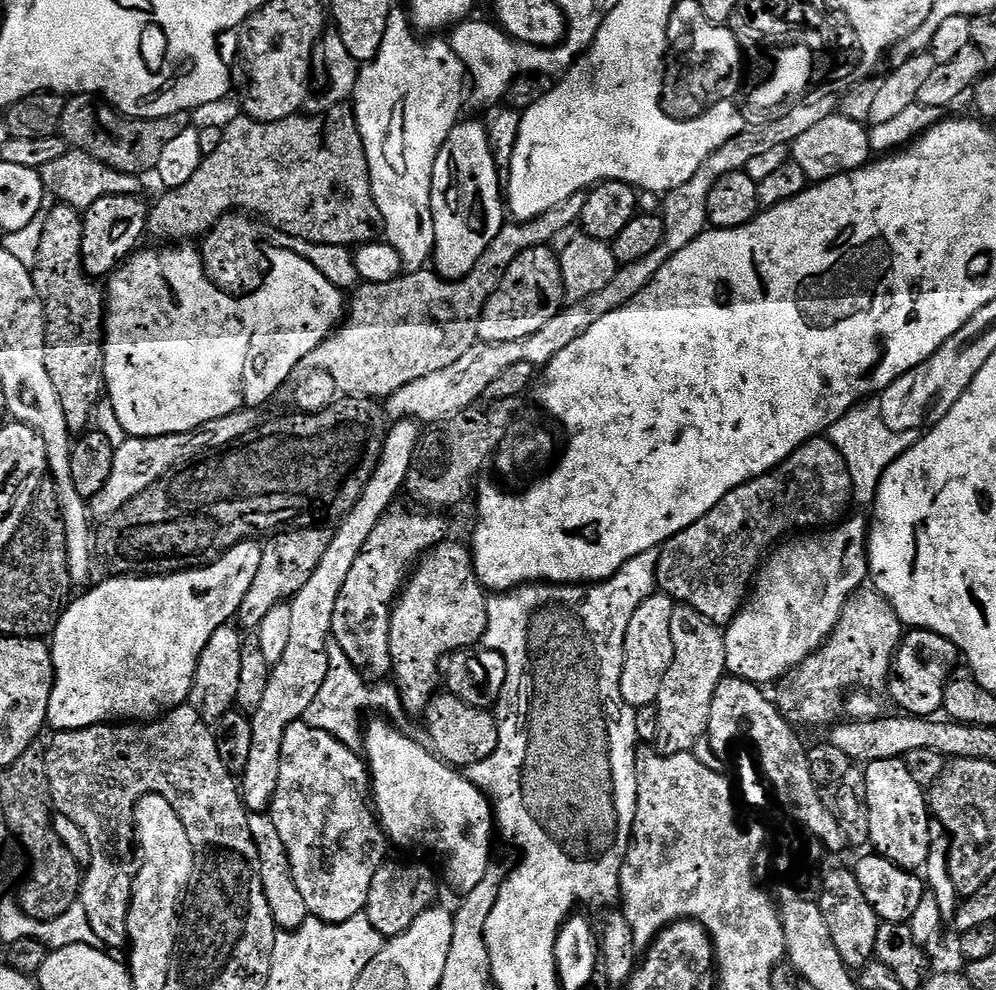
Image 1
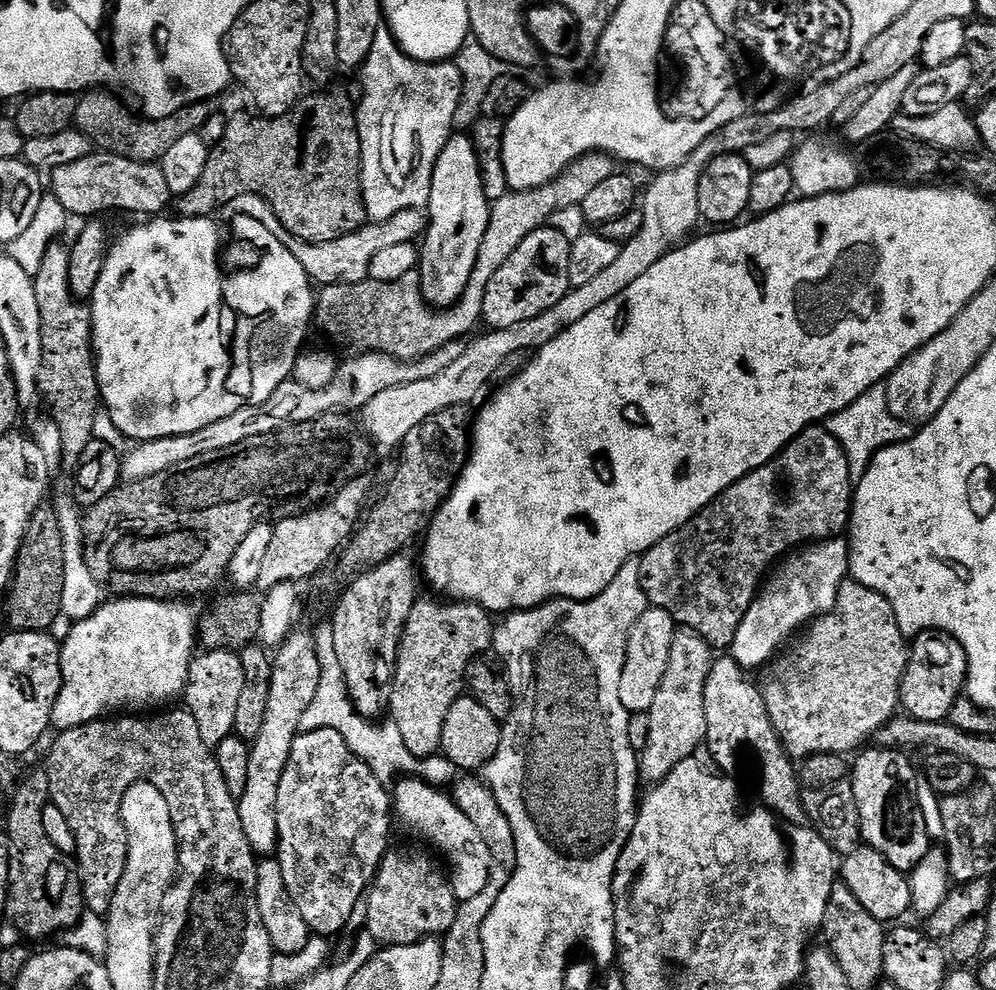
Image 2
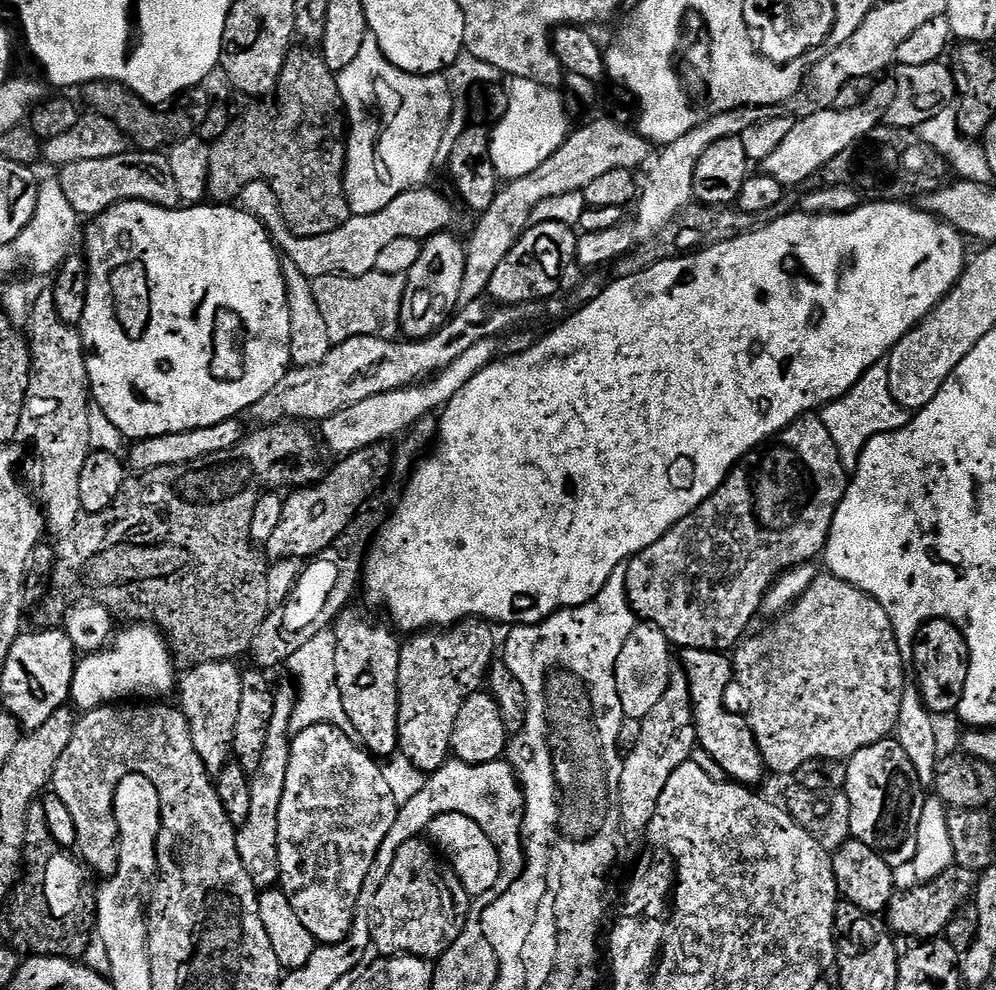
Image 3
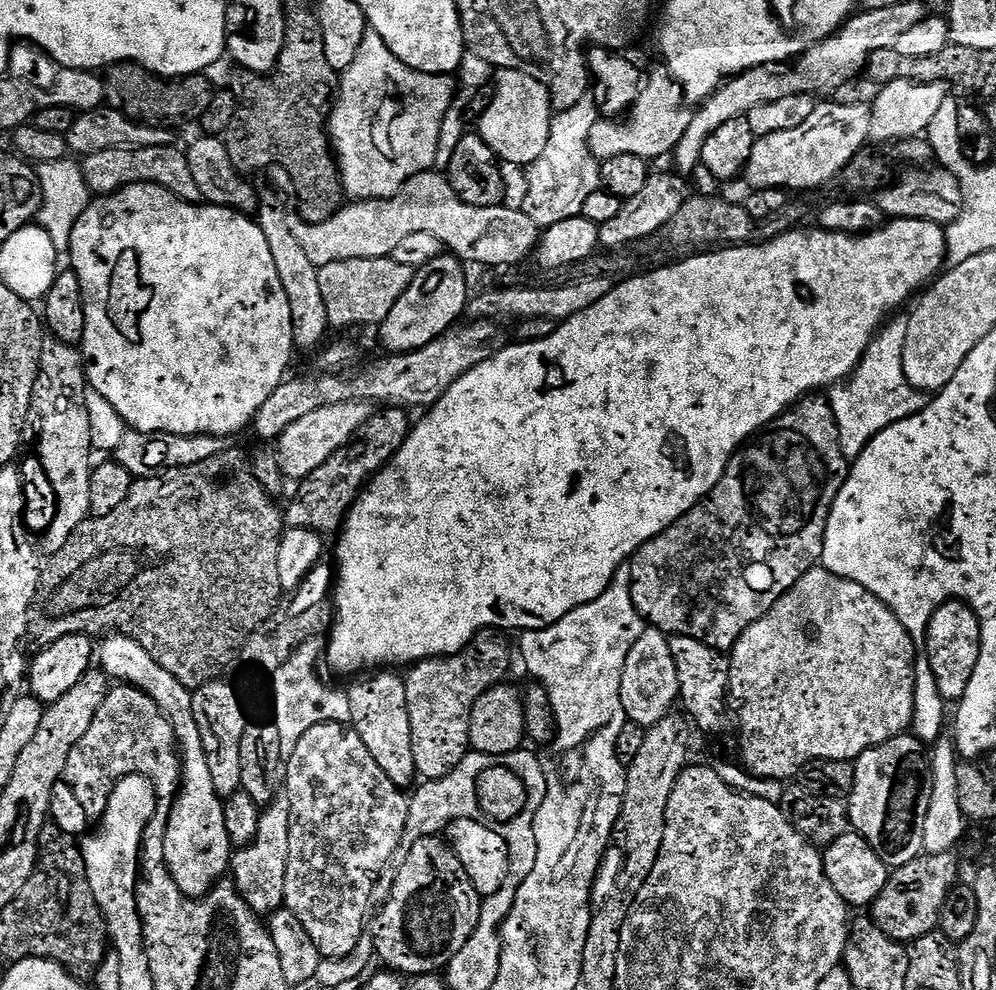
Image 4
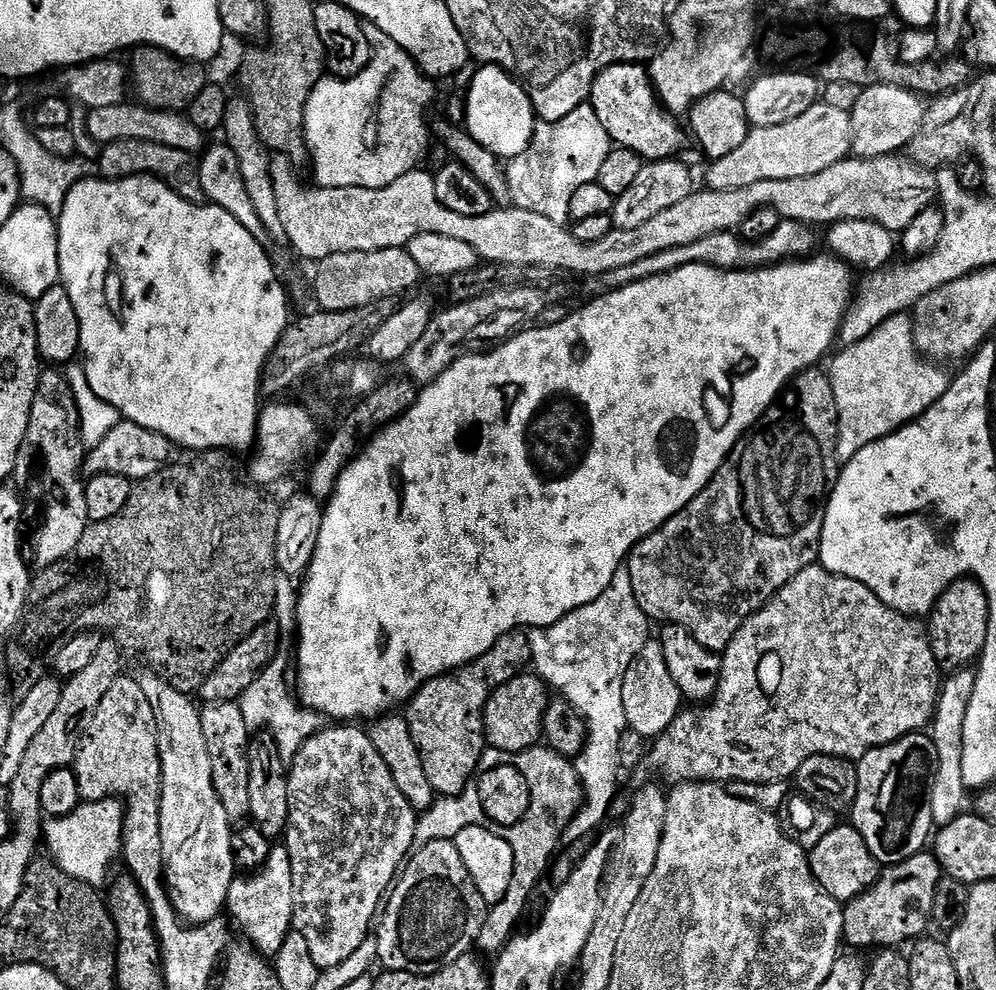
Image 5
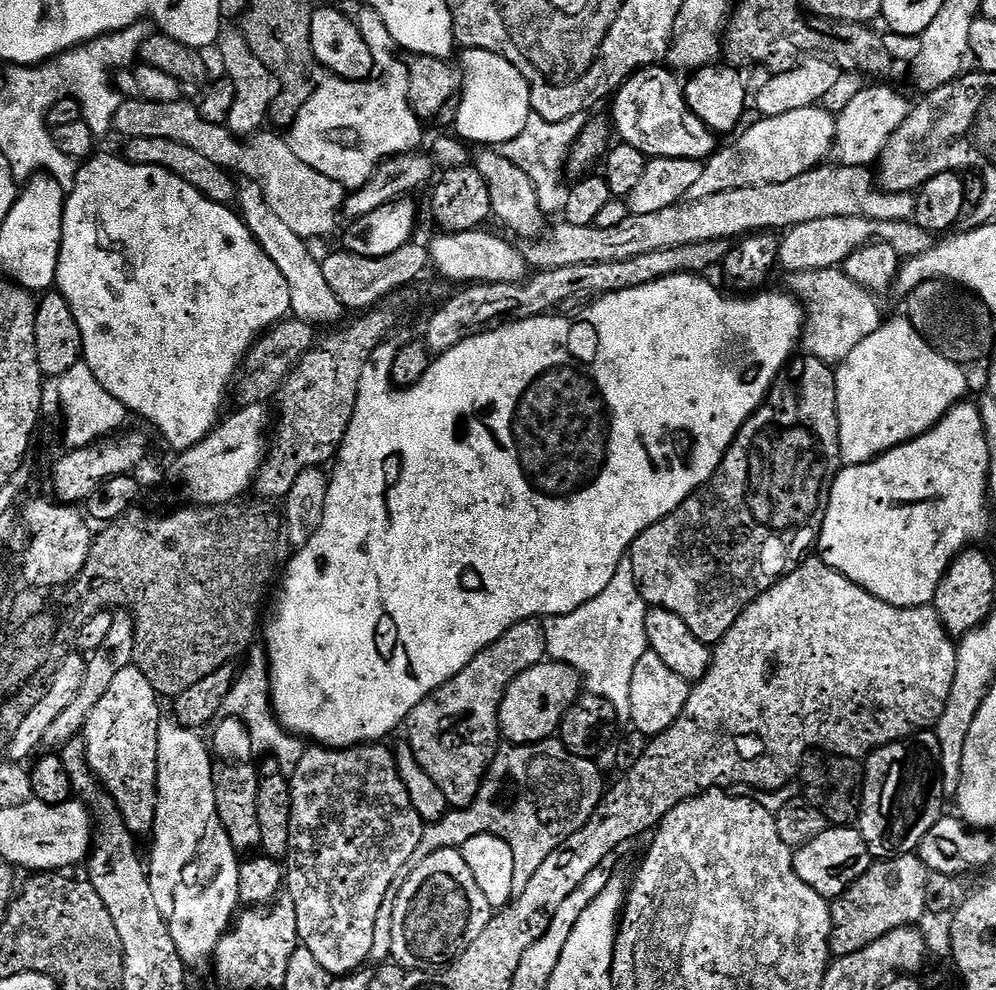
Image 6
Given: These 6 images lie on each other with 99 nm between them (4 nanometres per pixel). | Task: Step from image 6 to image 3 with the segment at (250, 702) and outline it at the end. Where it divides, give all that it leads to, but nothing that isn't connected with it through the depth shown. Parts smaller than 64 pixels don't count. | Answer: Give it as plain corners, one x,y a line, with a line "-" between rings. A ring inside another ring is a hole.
327,628
298,650
287,662
287,669
298,676
298,695
294,714
291,716
291,733
298,733
318,724
334,724
344,731
352,730
349,715
342,703
337,682
337,636

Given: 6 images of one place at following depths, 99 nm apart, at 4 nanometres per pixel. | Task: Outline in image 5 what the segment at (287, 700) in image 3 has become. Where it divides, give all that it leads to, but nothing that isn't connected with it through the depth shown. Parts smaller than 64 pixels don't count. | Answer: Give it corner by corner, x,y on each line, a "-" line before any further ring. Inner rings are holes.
274,846
270,850
270,858
266,858
261,868
251,874
237,875
230,882
226,912
231,923
242,933
243,939
257,952
268,958
279,954
282,944
294,930
294,870
290,866
287,847

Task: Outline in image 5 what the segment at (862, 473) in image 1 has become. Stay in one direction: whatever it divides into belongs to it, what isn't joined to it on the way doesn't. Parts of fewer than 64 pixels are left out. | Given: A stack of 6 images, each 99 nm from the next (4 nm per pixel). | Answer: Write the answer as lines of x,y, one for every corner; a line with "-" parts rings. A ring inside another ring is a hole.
908,314
886,318
886,322
882,322
878,330
862,338
862,342
854,342
841,347
839,349
841,352
837,351
831,357
832,368
829,367
827,373
832,379
834,398
838,406
840,423
836,430
836,457
842,462
854,458
854,454
870,446
870,442
878,442
890,433
897,432
905,424
912,423
946,394
950,376
940,369
943,367
937,366
933,361
920,355
912,333
913,323
913,317

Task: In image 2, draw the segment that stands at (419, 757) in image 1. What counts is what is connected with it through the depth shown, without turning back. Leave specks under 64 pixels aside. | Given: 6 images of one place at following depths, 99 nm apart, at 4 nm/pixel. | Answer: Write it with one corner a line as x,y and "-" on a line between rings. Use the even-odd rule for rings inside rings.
415,778
401,779
396,786
396,792
394,788
395,815
399,819
401,816
422,839
429,840
448,859
448,864
452,867
452,872
450,871
450,883
457,901
463,902
476,897
477,894
482,894
482,890
486,890
488,881
494,875
494,861
490,846
482,838
482,834
478,834
478,826
474,826
474,822
466,814
462,814
462,810
457,806
455,799
449,793
441,790
439,787
432,787
424,780

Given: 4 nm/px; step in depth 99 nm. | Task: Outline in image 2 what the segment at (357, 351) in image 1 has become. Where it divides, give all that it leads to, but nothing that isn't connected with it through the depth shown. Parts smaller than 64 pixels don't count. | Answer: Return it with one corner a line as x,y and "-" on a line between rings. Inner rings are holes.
588,153
580,156
563,172
562,176
556,176
548,184
532,189
531,192
517,192
509,190
505,196
491,201
490,211
492,217
488,223
486,234
482,238
482,246
478,250
478,258
474,266
474,274
462,294
462,298
453,304
451,308
437,310
431,304
424,301
424,295
420,289
420,273
413,270
404,274
402,278
392,282
380,282
366,279
360,284
326,284
318,292
318,324
321,324
328,332
360,332
361,349
373,352
383,352
385,356
393,356
399,360
420,360
428,356
434,350
438,350
447,344
455,344
463,341
467,332
477,331
476,323
482,320
482,302
486,298
486,286
490,286
490,278
498,274
502,262
522,246
522,242
536,228
543,228
549,223
549,219
556,211
579,206
606,178
615,175
615,161
604,153

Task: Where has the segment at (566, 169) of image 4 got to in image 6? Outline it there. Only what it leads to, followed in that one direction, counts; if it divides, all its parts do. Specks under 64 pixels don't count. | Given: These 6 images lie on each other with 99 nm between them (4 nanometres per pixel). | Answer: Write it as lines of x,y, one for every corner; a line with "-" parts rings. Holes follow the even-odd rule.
575,115
574,118
562,122
550,123
545,119
527,120
523,132
516,139
501,145
500,151
510,162
514,162
534,182
538,196
539,208
546,216
561,213
569,198
569,185
560,184
560,170
567,161
571,148
587,123
585,115

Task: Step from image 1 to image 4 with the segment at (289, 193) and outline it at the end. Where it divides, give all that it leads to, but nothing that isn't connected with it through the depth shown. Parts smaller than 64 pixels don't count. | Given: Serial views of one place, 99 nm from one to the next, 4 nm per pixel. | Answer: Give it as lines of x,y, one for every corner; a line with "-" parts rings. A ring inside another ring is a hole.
289,7
286,12
286,38
282,54
278,58
271,74
258,72
235,73
230,91
236,95
236,113
234,122
223,134
223,142
230,156
230,162
245,174
260,172
263,168
281,168
292,183
292,192
296,195
296,208
299,219
308,224
326,222
345,203
346,193
340,183
340,169
336,162
336,153
328,135
328,117
330,105
338,92
338,73
326,62
326,46
322,43
322,26
315,11
309,8

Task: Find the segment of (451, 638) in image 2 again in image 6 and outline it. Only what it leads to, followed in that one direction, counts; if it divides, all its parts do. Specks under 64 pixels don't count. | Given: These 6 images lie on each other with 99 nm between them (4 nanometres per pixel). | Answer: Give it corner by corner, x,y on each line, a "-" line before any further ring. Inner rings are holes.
524,620
521,624
510,626
506,634
502,634
502,638
482,649
458,675
450,678
450,682
438,686
438,690
434,690
421,704
414,706
414,710
408,715
406,742
412,748
418,766
422,766
422,770
426,770
430,778
434,778
434,786
438,786
438,790
446,794
446,802
453,809
464,808
474,802
480,783
484,781
484,775
501,747
500,703
510,682
514,682
518,674
530,670
535,664
545,663
547,650
544,629
539,623

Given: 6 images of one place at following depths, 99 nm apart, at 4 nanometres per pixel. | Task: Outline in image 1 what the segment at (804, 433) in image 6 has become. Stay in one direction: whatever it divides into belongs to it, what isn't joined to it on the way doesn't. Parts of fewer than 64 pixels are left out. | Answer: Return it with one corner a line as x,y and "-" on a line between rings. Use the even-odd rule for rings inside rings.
831,439
810,440
795,448
771,472
756,476
750,482
730,490
709,512
702,514
698,522
686,526
686,530
674,534
666,543
660,545
656,587
677,605
694,609
703,620
717,626
727,626
732,623
732,619
739,614
744,601
748,599
754,577
769,549
777,542
783,541
791,533
788,532
791,528
820,530
825,526
835,525
845,515
843,512
847,510
851,500
852,483
844,459
832,445

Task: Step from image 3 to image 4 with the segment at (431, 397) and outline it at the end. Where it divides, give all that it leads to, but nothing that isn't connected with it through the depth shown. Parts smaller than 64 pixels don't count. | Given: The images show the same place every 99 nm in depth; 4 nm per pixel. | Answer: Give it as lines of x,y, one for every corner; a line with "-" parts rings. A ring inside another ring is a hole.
351,400
350,402
338,402
334,406
322,406
318,410
310,410
298,422
286,426
286,430
280,435
274,444
274,455
278,466
282,470
285,481
299,482
305,480
330,454
347,448
360,433
360,427
374,414
374,408
369,401

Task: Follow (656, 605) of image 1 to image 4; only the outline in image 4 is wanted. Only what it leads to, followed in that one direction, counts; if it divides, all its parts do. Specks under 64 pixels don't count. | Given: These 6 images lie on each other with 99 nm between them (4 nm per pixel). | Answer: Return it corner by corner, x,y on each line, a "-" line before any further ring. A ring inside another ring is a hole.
648,626
642,638
630,646
630,654
626,654
620,691
624,715
645,729
653,728
663,716
669,715
673,711
672,703
677,703
680,694
678,670
674,666
674,654
670,654
668,642
669,637
659,628

